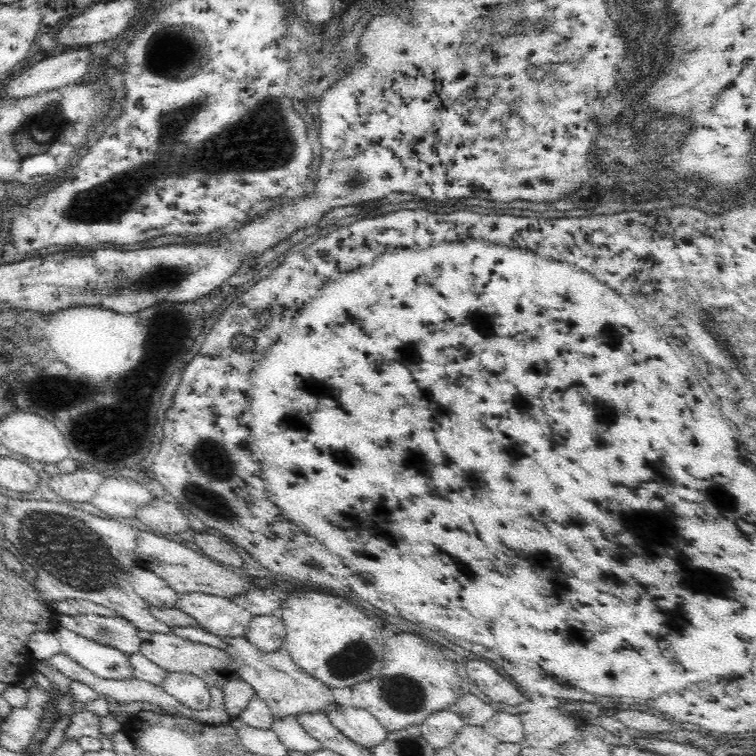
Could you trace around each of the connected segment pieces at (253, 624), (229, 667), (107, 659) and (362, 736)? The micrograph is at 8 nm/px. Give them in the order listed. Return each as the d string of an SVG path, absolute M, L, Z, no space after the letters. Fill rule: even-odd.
M253 616L243 636L259 651L273 653L283 648L286 631L281 618Z
M146 631L138 632L140 639L139 653L167 673L184 673L200 678L208 688L222 689L232 680L242 680L237 671L235 658L232 658L226 649L214 648L206 644L186 640L174 633L158 634Z
M59 627L51 631L61 644L61 652L80 666L105 680L125 680L133 677L128 655L115 648L100 645L71 630Z
M332 700L324 706L322 712L328 717L332 726L356 744L368 748L380 744L386 738L387 730L364 708L352 704L341 705Z

